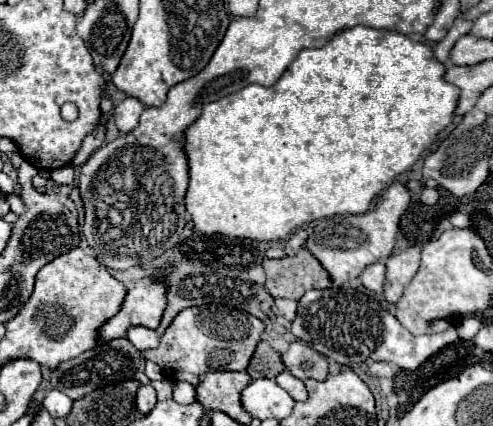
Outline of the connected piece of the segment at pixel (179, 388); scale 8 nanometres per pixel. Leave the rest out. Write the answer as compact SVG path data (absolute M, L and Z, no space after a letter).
M176 381L174 383L174 401L182 403L182 405L190 405L190 403L196 403L196 391L190 383L184 383L184 381Z

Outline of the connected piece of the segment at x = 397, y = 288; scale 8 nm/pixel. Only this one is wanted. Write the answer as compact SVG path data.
M412 245L406 251L386 259L386 285L384 297L388 303L396 303L402 297L404 287L412 281L420 265L420 247Z

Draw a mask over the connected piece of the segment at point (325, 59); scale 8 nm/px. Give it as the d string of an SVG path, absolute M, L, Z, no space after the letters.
M352 27L344 29L334 39L320 49L302 49L298 57L288 65L284 75L278 79L272 87L262 85L246 85L238 93L226 95L218 101L212 101L204 105L202 115L198 121L194 121L186 129L186 153L188 153L188 167L190 167L190 187L186 193L186 211L190 213L194 227L206 235L220 233L226 237L244 237L244 239L256 239L256 241L278 241L290 235L294 229L302 227L304 223L334 217L342 213L360 215L366 213L370 207L370 201L384 191L394 177L408 171L424 151L428 151L438 135L452 125L454 111L458 103L458 87L444 81L446 67L434 57L434 47L428 43L418 43L406 37L404 33L388 31L388 29L372 29L372 27Z

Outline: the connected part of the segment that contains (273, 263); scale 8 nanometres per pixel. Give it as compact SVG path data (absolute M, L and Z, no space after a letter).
M300 249L294 257L282 257L282 259L266 259L262 263L264 271L266 271L266 289L268 293L278 299L278 297L286 297L286 299L300 299L308 289L328 289L332 285L326 269L320 265L320 261L308 251L308 249Z

